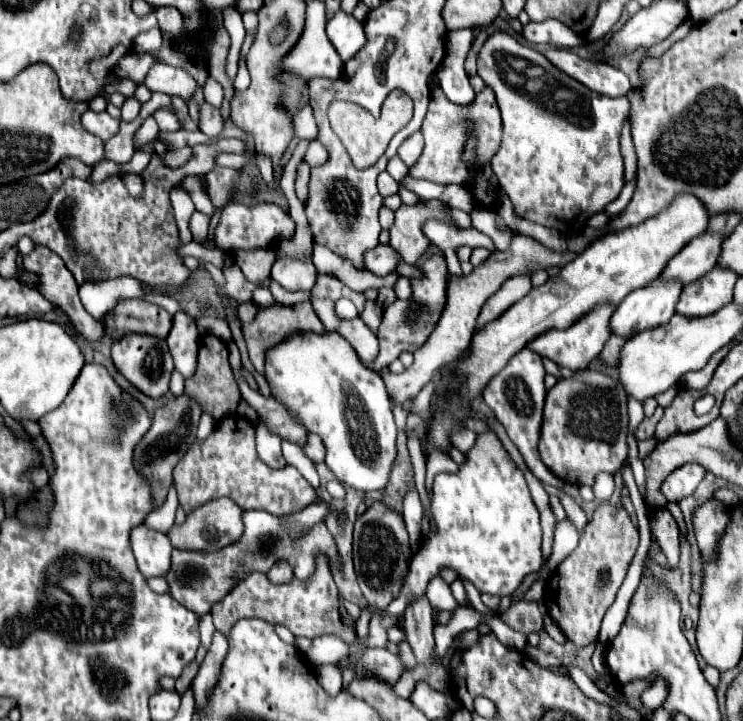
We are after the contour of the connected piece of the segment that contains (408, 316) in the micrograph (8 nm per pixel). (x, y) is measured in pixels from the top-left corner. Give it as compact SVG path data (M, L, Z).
M429 257L423 263L423 277L421 279L413 279L413 297L407 301L397 299L393 305L389 305L383 313L383 323L379 327L379 357L373 361L371 369L373 371L381 371L381 367L391 365L403 351L415 351L419 349L425 339L429 337L429 333L435 329L443 305L445 305L445 285L447 285L447 265L443 257Z

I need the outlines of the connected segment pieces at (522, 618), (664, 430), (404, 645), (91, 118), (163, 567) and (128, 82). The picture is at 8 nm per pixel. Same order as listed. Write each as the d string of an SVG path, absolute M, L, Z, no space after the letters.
M515 603L505 613L501 613L503 623L507 623L511 629L529 635L531 631L541 631L543 617L537 609L537 603Z
M683 387L679 391L675 401L665 409L661 421L657 423L655 435L657 435L659 441L663 441L663 439L667 439L675 433L689 433L689 431L701 429L701 427L705 427L707 423L711 423L713 419L719 417L719 405L717 403L711 409L711 413L697 417L695 411L693 411L693 403L695 403L697 397L701 397L701 393L697 389Z
M401 641L399 643L399 653L397 657L401 659L401 663L405 663L407 671L413 671L417 667L417 663L413 663L413 649L409 647L409 641Z
M85 111L81 115L81 123L83 127L97 135L101 141L109 141L111 137L115 137L119 133L119 121L113 119L109 113L95 113L95 111Z
M137 525L131 531L131 547L145 577L163 577L171 565L171 543L165 533Z
M121 79L121 81L119 81L119 83L115 83L115 85L107 85L105 88L105 99L108 100L108 97L113 92L123 93L125 97L131 97L135 91L137 91L137 83L133 83L133 79Z

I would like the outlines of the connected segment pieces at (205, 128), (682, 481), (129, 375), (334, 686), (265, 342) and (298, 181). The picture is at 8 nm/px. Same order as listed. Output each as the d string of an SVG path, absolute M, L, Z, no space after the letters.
M203 103L201 111L199 111L199 129L209 137L209 139L217 139L223 131L223 117L219 113L219 109Z
M687 463L687 465L675 469L675 473L671 473L665 479L665 483L661 485L661 493L665 495L665 499L669 503L681 501L683 497L689 497L695 491L695 487L703 479L703 475L705 475L705 469L701 465Z
M127 335L113 343L111 359L115 369L141 393L149 395L151 399L161 399L169 391L169 377L173 371L173 359L167 351L165 339L155 339L149 335Z
M335 665L333 667L319 667L317 679L329 697L335 697L341 691L341 671Z
M303 301L303 303L295 303L295 305L269 305L269 307L259 307L257 315L253 321L243 323L241 325L241 333L249 351L249 359L255 367L257 373L263 373L263 361L265 361L265 351L273 345L277 345L281 339L285 339L291 331L323 331L323 323L317 319L315 311L311 311L311 301Z
M301 161L297 167L297 177L295 177L295 191L301 203L307 201L307 181L309 181L309 165L307 161Z

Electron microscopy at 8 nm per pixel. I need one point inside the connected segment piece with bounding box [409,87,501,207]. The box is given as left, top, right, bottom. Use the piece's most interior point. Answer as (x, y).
(445, 128)

